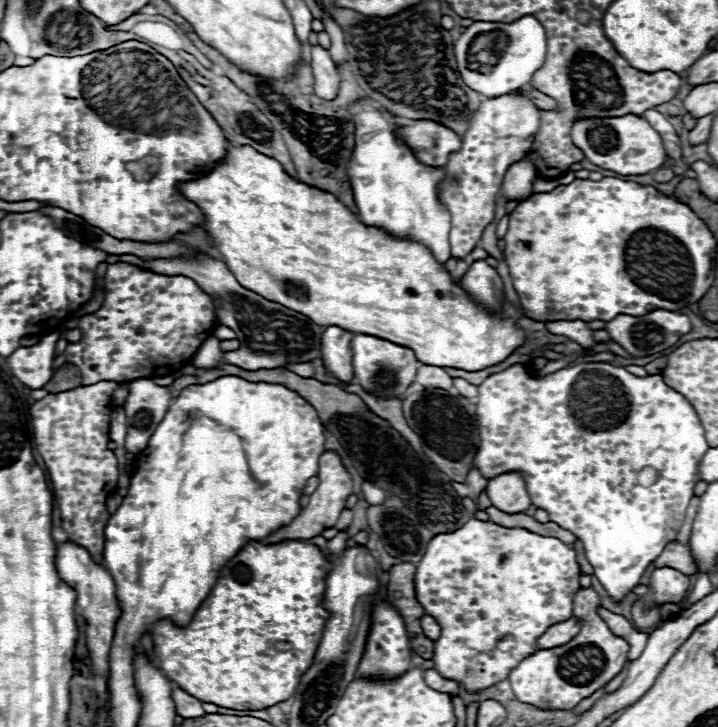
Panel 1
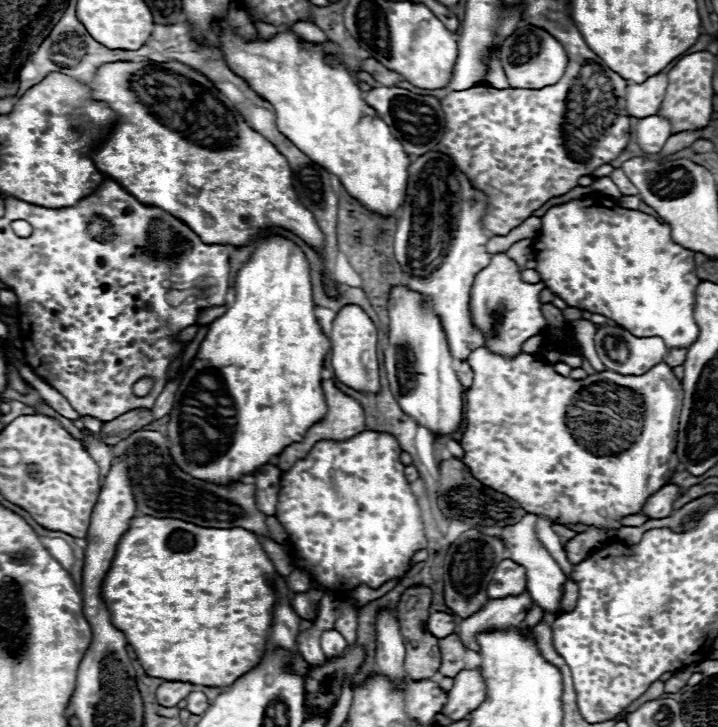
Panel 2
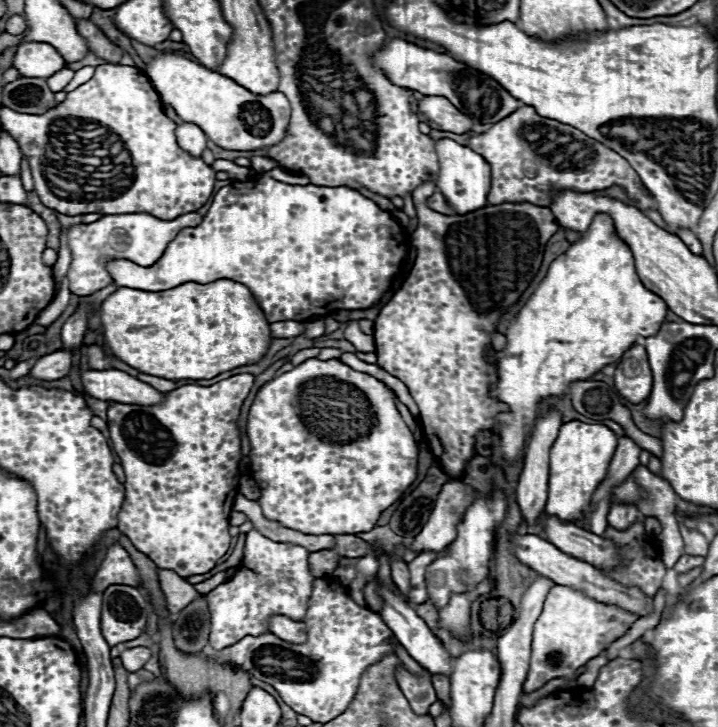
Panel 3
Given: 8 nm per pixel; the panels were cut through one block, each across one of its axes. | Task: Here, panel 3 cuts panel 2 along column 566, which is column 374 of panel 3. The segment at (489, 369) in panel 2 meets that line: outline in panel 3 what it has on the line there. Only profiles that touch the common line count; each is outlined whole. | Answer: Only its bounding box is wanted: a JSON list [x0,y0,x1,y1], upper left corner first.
[248,358,418,534]

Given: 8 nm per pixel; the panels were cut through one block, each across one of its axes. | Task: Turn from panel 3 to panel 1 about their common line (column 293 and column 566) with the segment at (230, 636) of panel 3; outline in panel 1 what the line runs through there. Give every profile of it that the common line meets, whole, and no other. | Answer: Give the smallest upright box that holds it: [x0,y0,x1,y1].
[416,518,580,694]

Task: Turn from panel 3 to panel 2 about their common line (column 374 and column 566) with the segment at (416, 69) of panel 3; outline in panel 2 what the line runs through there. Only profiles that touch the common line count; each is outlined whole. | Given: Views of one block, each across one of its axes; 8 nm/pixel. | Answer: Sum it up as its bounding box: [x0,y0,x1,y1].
[500,22,568,90]

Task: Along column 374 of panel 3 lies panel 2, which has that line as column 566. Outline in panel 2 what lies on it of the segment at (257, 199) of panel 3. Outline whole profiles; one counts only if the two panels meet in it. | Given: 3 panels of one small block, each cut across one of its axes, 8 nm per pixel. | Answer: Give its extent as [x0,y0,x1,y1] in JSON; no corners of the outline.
[532,194,700,348]

